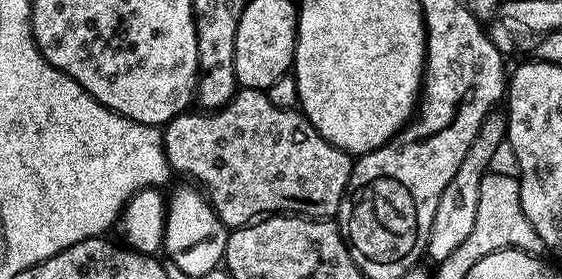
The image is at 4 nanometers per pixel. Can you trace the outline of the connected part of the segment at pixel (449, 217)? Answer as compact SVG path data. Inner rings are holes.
M489 115L484 119L479 135L471 143L470 149L466 151L458 172L454 173L453 180L446 185L442 196L438 199L438 206L434 211L434 219L431 221L431 229L425 247L427 256L431 256L433 262L445 260L470 235L478 209L481 179L484 174L487 174L491 154L498 149L498 145L505 142L506 138L507 122L501 116L498 118L495 115Z

